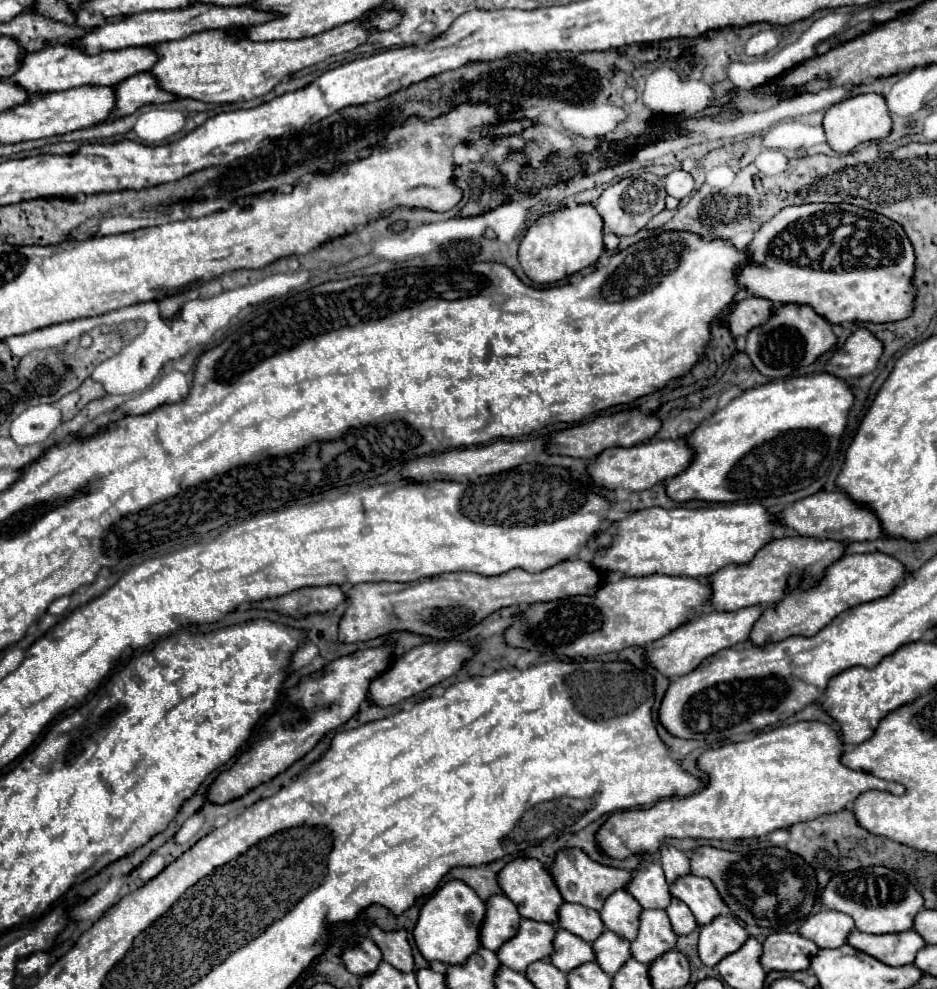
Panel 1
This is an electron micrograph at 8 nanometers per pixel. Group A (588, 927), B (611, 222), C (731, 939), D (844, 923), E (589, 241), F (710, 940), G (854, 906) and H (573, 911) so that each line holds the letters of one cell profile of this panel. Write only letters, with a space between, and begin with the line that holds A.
A H
B
C F
D
E
G

